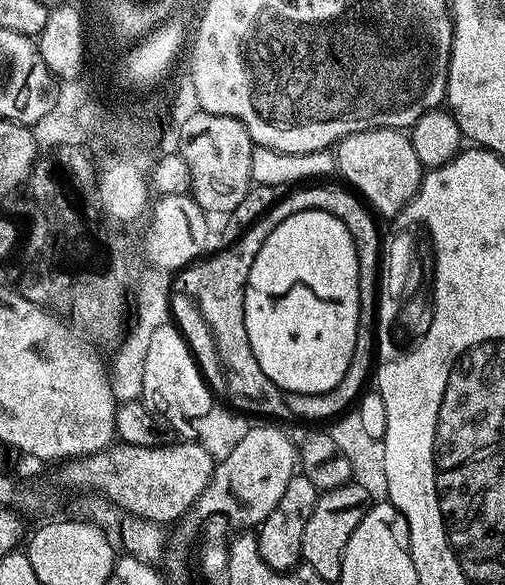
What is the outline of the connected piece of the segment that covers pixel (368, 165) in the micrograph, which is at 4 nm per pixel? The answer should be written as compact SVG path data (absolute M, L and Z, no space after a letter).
M373 128L348 134L338 141L332 153L336 161L337 175L342 175L341 179L379 217L396 217L417 194L418 187L422 184L424 169L416 158L416 150L412 150L409 135L397 128Z

